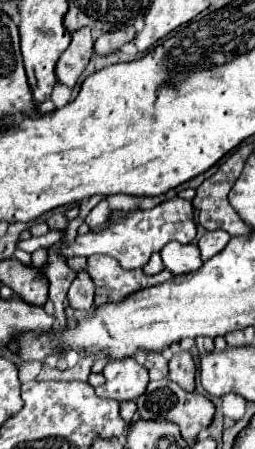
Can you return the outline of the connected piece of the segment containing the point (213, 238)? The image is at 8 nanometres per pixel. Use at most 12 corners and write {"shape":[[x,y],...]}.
{"shape":[[224,230],[206,232],[198,242],[202,260],[210,260],[230,240]]}

